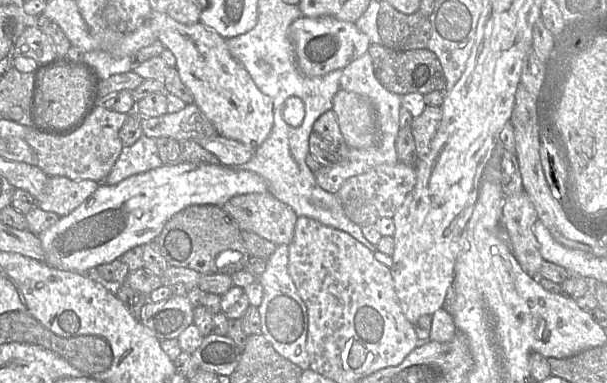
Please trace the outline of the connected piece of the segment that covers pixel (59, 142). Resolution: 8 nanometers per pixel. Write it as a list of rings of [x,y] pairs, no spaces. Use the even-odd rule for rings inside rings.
[[[100,105],[85,124],[70,135],[52,136],[31,129],[24,140],[37,156],[36,166],[49,177],[62,176],[100,183],[107,178],[122,151],[119,131],[127,116],[128,114],[111,111]]]

